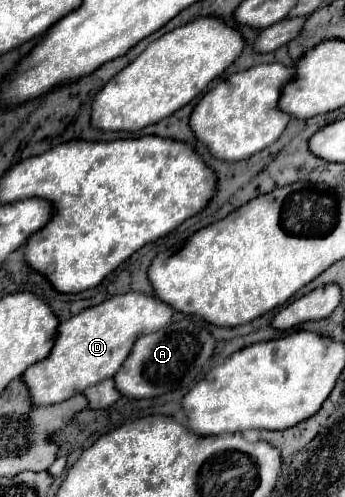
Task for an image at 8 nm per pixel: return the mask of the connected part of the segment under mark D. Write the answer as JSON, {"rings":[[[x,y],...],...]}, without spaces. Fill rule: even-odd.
{"rings":[[[130,291],[106,299],[100,305],[88,307],[68,321],[60,323],[58,339],[52,353],[44,361],[30,365],[30,369],[22,375],[30,389],[34,405],[52,405],[66,401],[82,393],[86,387],[114,377],[114,373],[130,355],[136,339],[144,333],[160,331],[170,323],[172,315],[174,309],[158,297]]]}

